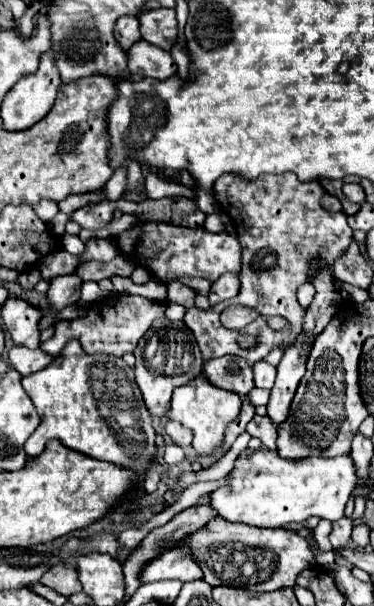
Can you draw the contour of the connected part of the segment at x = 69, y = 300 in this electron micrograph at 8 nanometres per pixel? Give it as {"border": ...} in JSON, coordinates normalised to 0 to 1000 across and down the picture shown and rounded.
{"border":[[[158,454],[131,464],[131,480],[126,480],[126,497],[131,510],[142,517],[158,517],[179,503],[195,503],[211,497],[211,474],[217,460],[201,454]]]}

